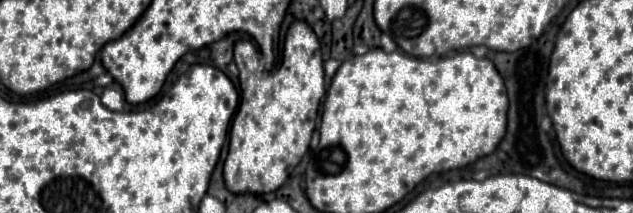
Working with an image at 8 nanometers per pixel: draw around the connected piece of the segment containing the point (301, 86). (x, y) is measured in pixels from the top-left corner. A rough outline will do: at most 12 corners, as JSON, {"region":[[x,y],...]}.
{"region":[[294,21],[282,65],[236,43],[242,103],[229,132],[232,193],[282,187],[324,97],[322,51]]}

